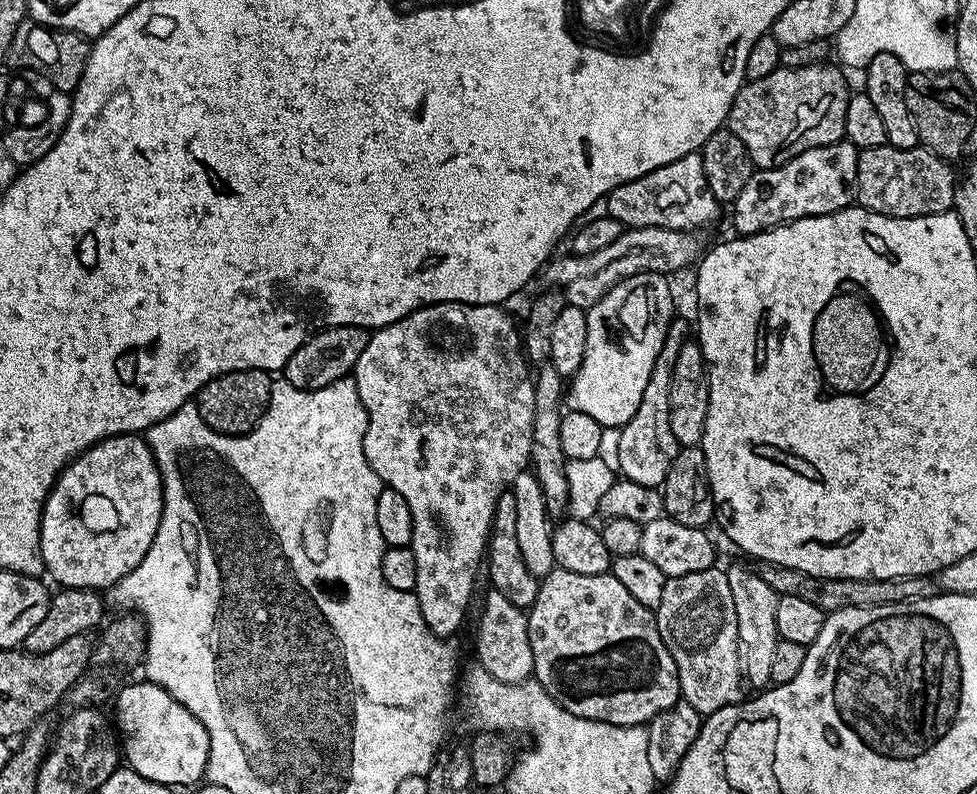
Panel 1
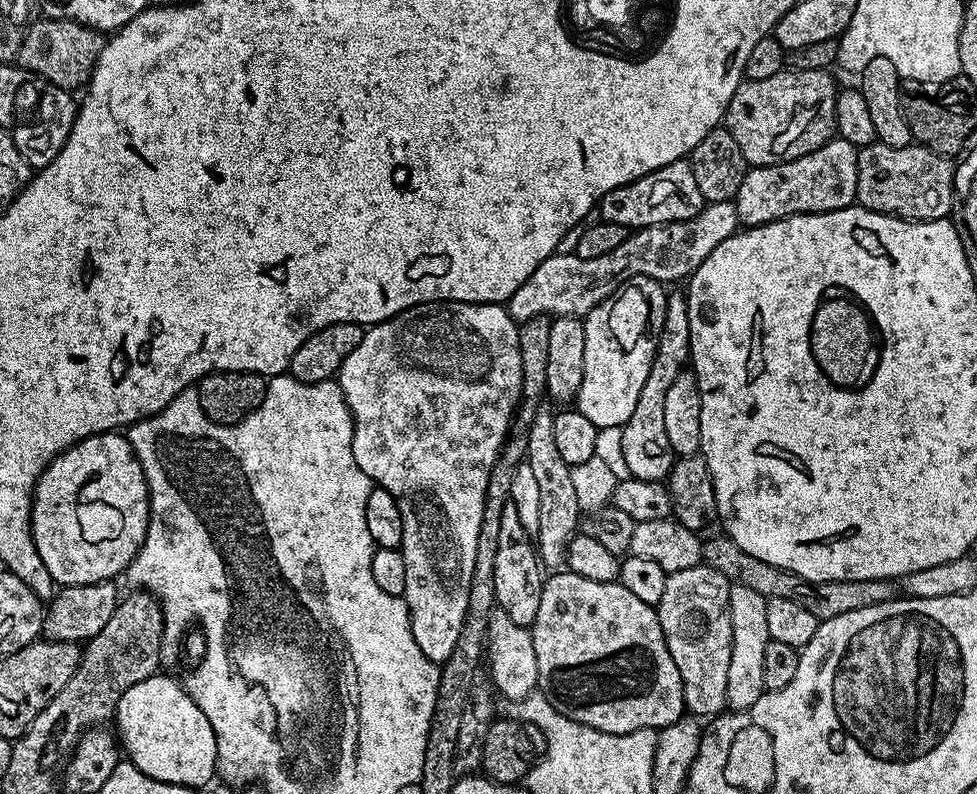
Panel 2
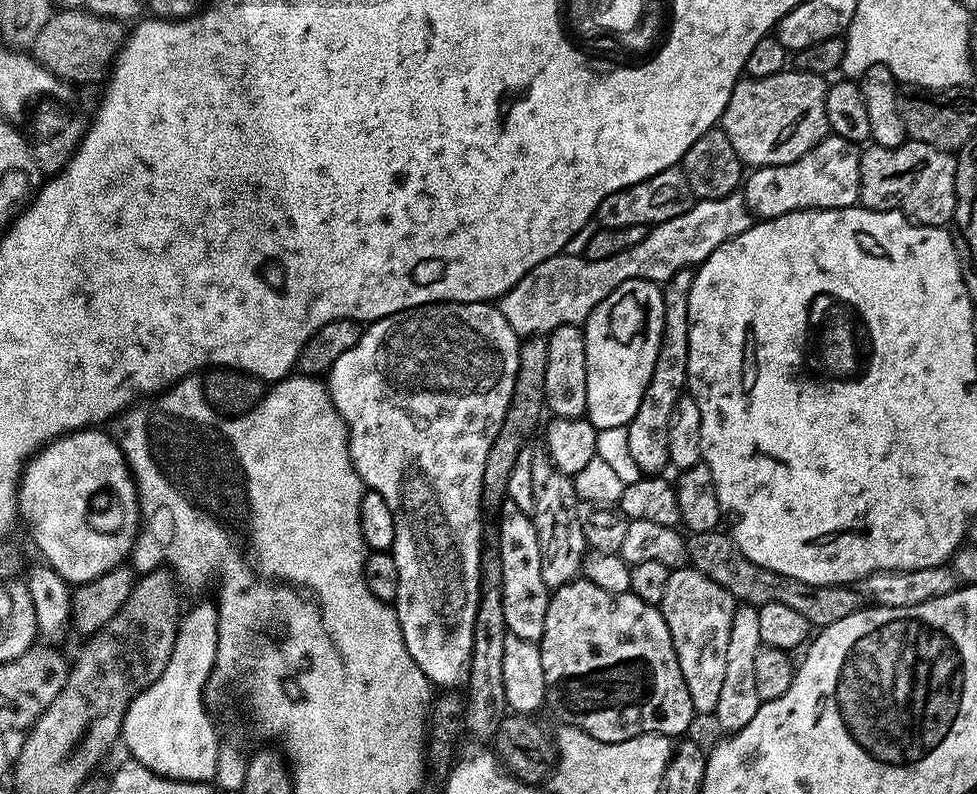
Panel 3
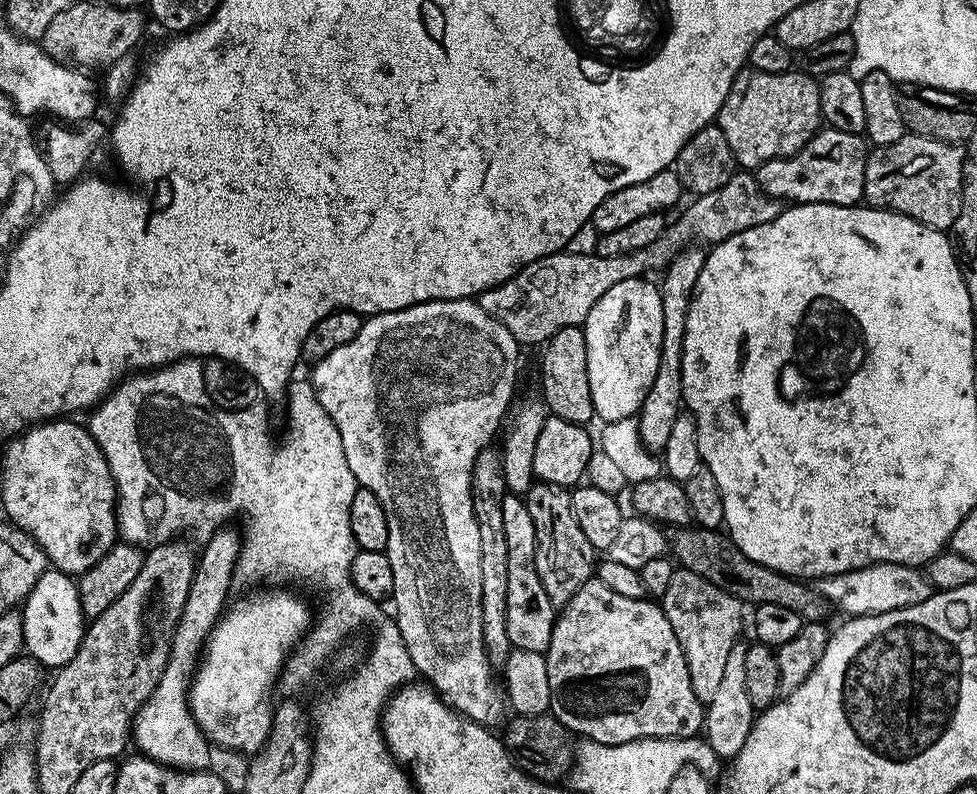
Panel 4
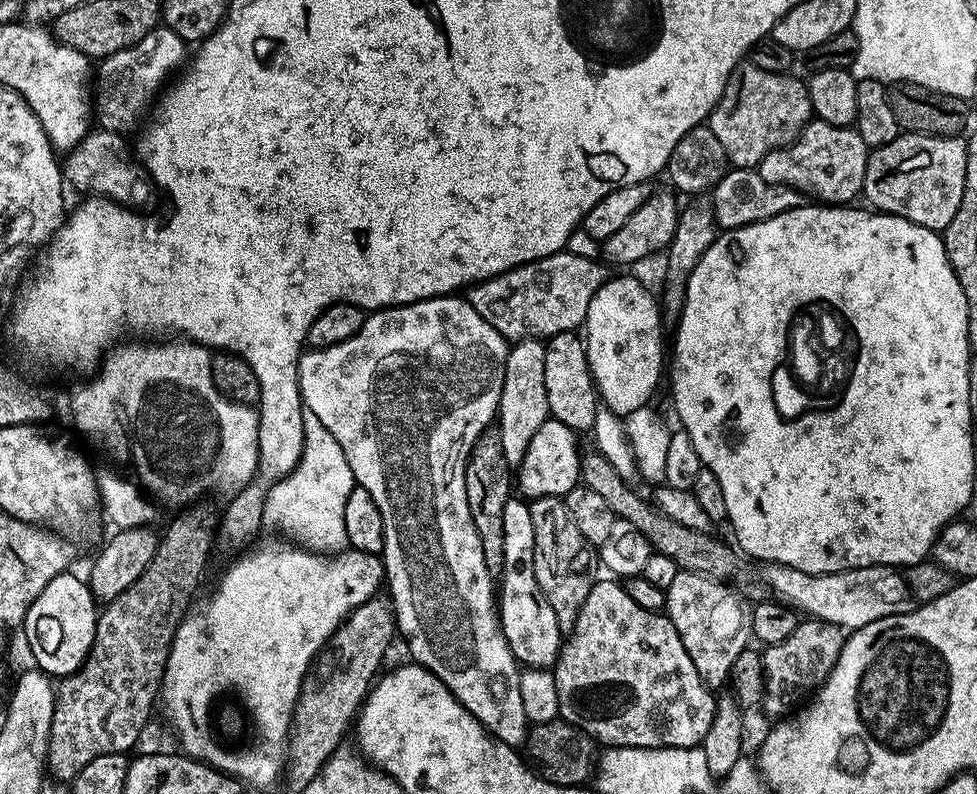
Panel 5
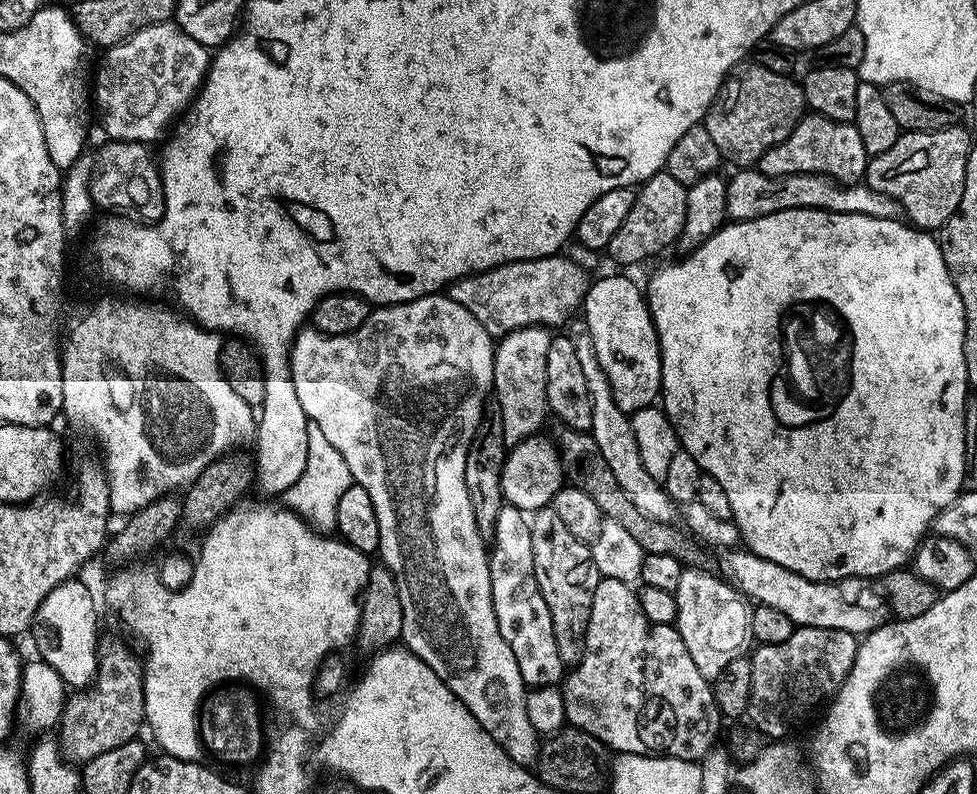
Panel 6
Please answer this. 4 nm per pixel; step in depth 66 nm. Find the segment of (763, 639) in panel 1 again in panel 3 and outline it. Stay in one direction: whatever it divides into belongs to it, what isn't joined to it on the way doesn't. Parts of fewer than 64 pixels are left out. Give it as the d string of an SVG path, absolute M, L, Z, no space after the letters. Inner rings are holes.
M741 603L732 613L730 642L726 642L726 675L722 678L722 690L718 694L714 719L721 728L721 733L740 732L754 714L758 714L761 700L758 690L754 690L754 657L762 647L758 630L758 611L753 605Z

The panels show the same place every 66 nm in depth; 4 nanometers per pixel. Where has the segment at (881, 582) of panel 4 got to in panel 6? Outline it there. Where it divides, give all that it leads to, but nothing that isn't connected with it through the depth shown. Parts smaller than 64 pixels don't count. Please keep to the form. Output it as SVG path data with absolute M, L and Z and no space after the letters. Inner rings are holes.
M724 550L719 553L719 575L727 580L741 596L756 604L774 606L793 626L802 628L833 628L857 634L867 634L880 627L889 617L890 609L879 591L867 588L859 576L845 580L811 580L778 566L747 550Z

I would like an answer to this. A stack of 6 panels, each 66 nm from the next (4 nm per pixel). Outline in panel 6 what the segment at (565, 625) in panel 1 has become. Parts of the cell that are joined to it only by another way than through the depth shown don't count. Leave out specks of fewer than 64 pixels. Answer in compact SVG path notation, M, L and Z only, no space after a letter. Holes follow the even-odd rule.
M601 578L594 590L584 654L563 677L562 691L567 723L598 738L613 753L673 756L699 762L717 743L722 713L710 681L698 674L698 666L694 666L694 658L690 658L690 650L686 650L686 642L682 642L675 627L648 621L646 614L642 614L636 592L617 580Z

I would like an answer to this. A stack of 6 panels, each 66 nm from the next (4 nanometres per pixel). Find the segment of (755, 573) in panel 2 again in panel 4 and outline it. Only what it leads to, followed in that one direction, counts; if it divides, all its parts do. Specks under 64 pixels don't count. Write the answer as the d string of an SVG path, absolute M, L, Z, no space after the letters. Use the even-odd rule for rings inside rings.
M680 526L673 532L676 533L671 533L670 536L670 552L675 563L683 571L698 574L706 578L706 582L726 590L745 605L787 606L788 609L797 612L805 622L823 621L825 619L823 616L830 612L828 601L816 591L815 587L808 585L807 588L804 585L807 583L784 576L781 572L775 572L746 558L746 554L742 554L742 550L738 550L735 542L723 531L699 526Z

